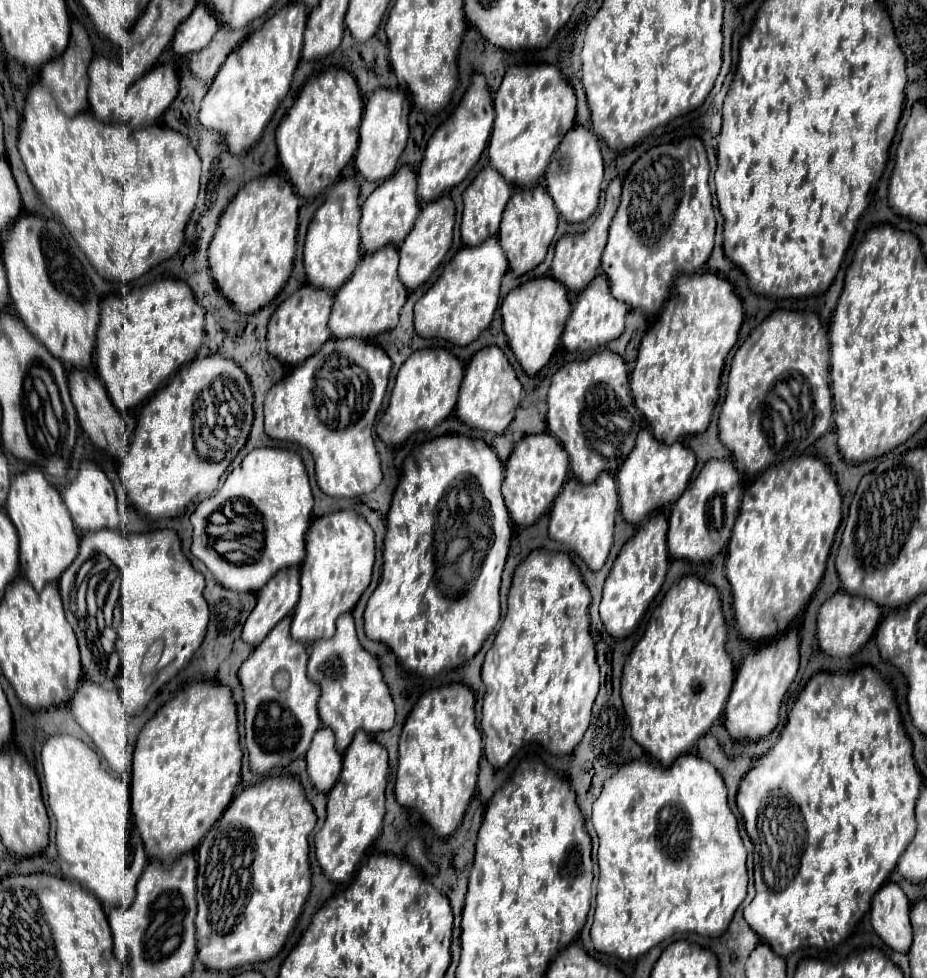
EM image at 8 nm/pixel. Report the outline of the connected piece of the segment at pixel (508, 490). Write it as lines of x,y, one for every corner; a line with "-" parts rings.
550,433
540,435
528,435
522,441
516,443
510,459
506,461
504,471
504,483
502,483
502,495
510,513
510,519
518,527
534,525
540,515
544,515
552,501
556,499
556,493
560,493
564,481
568,475
568,453
564,453
564,447
556,437

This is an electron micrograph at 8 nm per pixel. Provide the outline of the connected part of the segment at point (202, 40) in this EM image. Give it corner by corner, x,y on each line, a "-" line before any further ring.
202,3
180,23
172,39
172,51
180,57
202,51
218,31
218,19

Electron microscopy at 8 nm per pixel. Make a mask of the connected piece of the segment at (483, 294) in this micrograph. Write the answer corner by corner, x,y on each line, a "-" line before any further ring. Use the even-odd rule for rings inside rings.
488,237
480,247
464,247
444,267
438,281
414,305
414,329
420,337
438,337
458,347
466,347
492,323
500,301
500,281
508,271
508,261
496,237

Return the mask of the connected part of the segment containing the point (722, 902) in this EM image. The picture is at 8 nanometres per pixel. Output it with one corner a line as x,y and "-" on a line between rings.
682,755
678,757
670,767
662,767
658,763
640,759
630,761
624,767
620,767
620,773
610,777
604,783
604,789
600,797
592,803
592,823
594,831
598,833
600,847
598,847
598,893
596,893
596,913
594,913
594,925
592,925
592,943
596,951
616,955
624,961
638,959
646,955
652,947
660,945
674,933
698,933
706,937
720,937
726,933
734,911
740,907
740,903
746,899
748,893
748,867
746,867
746,847
742,843
742,837
738,833
738,821
728,805
728,791
724,785
724,779
718,775
718,771
704,759
696,755

